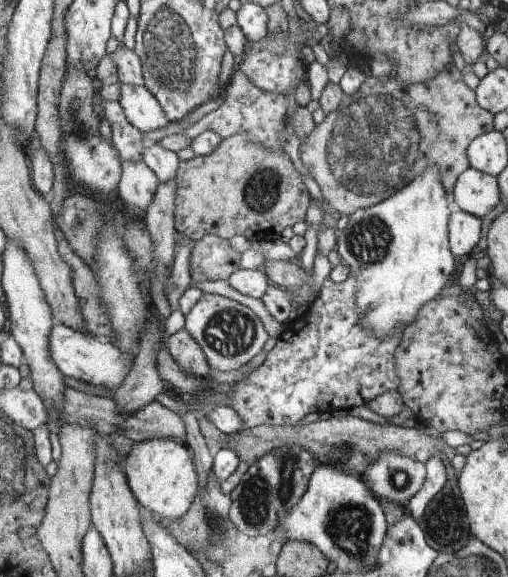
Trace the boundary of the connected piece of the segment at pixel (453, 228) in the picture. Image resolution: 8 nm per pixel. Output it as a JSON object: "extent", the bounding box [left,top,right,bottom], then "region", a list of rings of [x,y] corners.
{"extent":[450,211,482,259],"region":[[[464,211],[452,213],[450,225],[450,247],[456,258],[465,259],[476,254],[477,246],[482,239],[482,221]]]}

